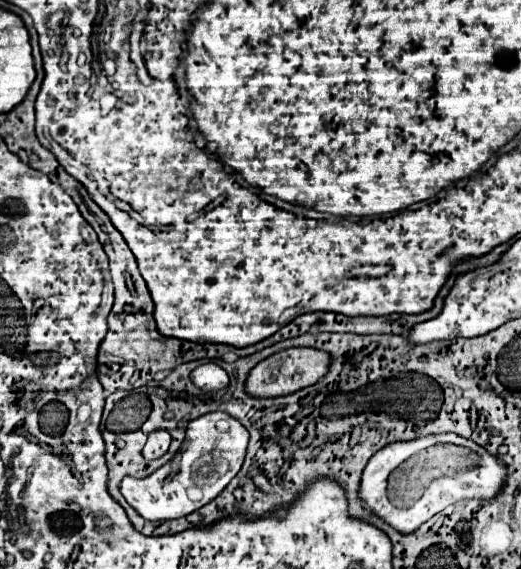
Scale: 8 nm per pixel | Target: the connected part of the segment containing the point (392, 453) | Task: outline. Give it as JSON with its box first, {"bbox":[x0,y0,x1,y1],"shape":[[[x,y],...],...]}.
{"bbox":[359,433,505,533],"shape":[[[443,433],[443,435],[429,435],[419,437],[415,441],[399,441],[383,447],[377,451],[361,477],[359,485],[359,499],[363,503],[363,509],[371,511],[385,523],[389,523],[399,533],[415,533],[429,517],[443,511],[447,505],[463,501],[463,499],[493,499],[499,493],[499,487],[505,481],[505,467],[489,455],[481,445],[473,443],[471,439],[463,439],[455,433]]]}

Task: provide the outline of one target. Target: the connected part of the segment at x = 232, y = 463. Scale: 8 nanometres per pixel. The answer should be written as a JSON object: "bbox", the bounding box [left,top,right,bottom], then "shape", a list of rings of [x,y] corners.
{"bbox":[121,411,247,521],"shape":[[[223,411],[201,415],[189,423],[187,437],[171,461],[143,479],[125,477],[121,481],[121,493],[143,519],[165,521],[185,517],[207,505],[231,483],[243,465],[247,441],[247,429],[231,415]]]}

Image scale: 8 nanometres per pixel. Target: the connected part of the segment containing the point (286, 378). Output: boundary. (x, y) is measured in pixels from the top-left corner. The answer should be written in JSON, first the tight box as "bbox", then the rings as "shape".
{"bbox":[245,347,331,397],"shape":[[[293,347],[293,349],[285,349],[279,351],[271,357],[267,357],[265,361],[261,361],[259,365],[253,367],[253,371],[247,377],[245,389],[249,395],[253,397],[281,397],[281,395],[291,395],[303,387],[315,385],[329,369],[331,363],[331,355],[319,349],[311,349],[311,347]]]}

